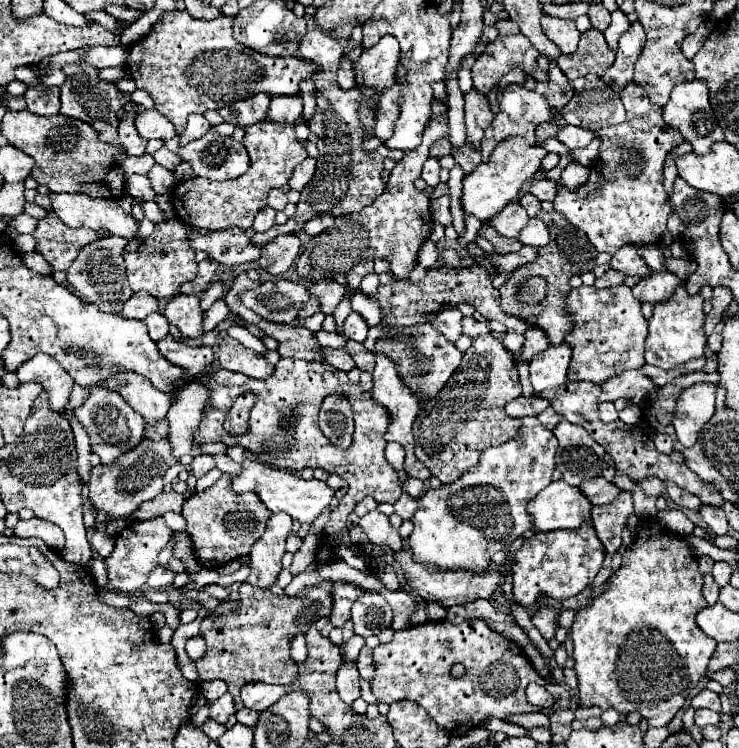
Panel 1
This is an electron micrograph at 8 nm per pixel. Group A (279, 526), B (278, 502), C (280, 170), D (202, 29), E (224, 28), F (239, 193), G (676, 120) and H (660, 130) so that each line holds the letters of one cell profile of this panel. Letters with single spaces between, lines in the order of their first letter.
A
B
C F
D E
G
H

